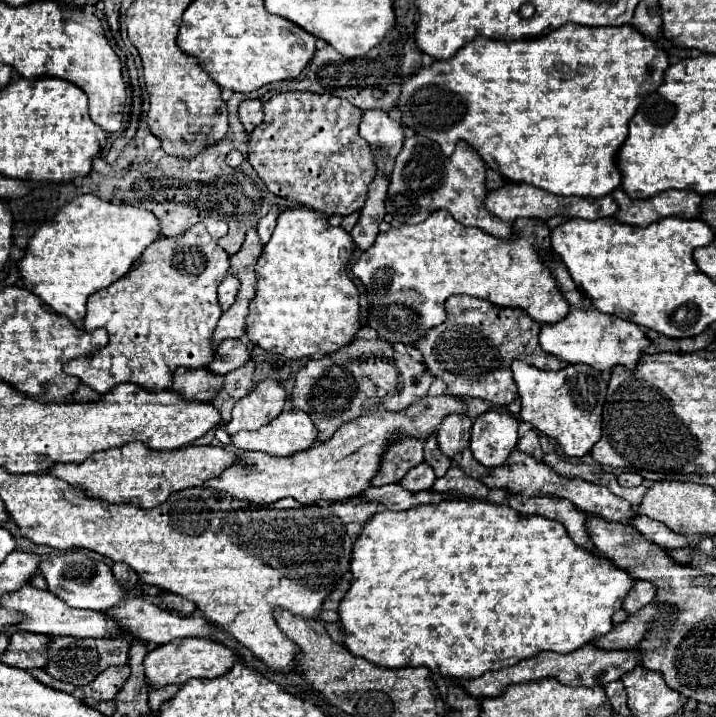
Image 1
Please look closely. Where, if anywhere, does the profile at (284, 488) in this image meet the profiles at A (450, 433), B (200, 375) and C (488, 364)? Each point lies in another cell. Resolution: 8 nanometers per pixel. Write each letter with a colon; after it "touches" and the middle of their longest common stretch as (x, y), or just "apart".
A: touches (448, 416)
B: apart
C: touches (456, 396)

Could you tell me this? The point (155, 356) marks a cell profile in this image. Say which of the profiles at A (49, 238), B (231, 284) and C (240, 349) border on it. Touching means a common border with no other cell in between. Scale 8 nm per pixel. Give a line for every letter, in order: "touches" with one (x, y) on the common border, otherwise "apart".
A: touches (119, 279)
B: touches (216, 293)
C: touches (215, 357)

